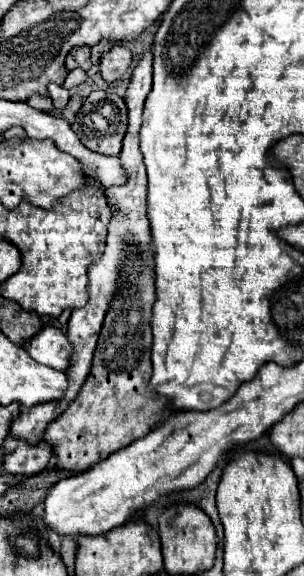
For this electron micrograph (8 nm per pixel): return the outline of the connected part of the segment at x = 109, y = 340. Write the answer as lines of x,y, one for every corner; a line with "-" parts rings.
134,254
130,262
124,264
122,274
120,274
120,294
112,300
108,314
104,318
104,326
98,338
98,346
94,352
94,362
92,370
80,388
76,400
68,406
64,414
60,414
56,420
52,420
46,426
44,432
44,442
50,444
52,448
52,468
70,472
70,474
80,474
96,466
98,462
106,460
110,454
130,446
134,440
146,436
150,430
154,430
162,418
166,416
164,412
164,400
156,396
154,392
148,392
148,376
152,376
152,364
148,356
148,348
152,346
152,330
150,330
150,318
152,318
152,304
154,304
154,268
146,266
144,260

